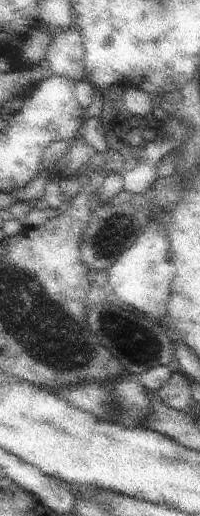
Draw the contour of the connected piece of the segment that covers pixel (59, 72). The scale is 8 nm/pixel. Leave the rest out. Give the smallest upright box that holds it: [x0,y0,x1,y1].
[45,18,86,83]

